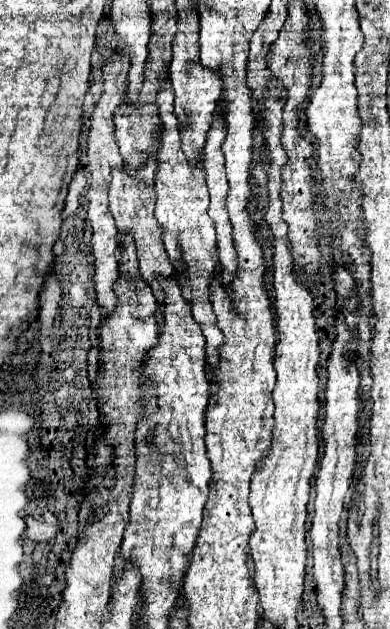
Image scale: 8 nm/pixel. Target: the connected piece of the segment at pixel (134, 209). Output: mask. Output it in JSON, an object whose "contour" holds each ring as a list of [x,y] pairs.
{"contour":[[[148,157],[146,163],[136,171],[136,175],[130,175],[128,169],[112,169],[112,181],[110,181],[110,213],[116,219],[120,233],[130,233],[134,237],[134,247],[138,255],[138,271],[144,281],[156,281],[156,275],[170,277],[174,267],[168,259],[168,253],[164,251],[162,243],[162,229],[160,223],[154,217],[154,175],[156,175],[156,161],[154,157]]]}

